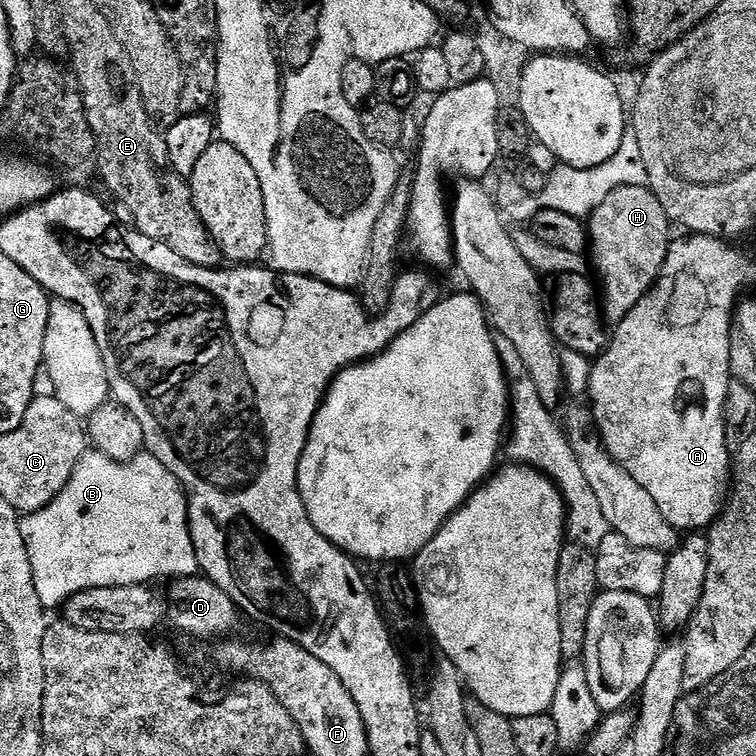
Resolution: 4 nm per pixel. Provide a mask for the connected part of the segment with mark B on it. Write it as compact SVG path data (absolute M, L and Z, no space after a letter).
M95 450L85 451L68 485L42 510L27 513L20 521L20 529L30 554L34 590L38 590L45 610L59 609L72 596L91 588L148 584L163 576L179 578L200 572L188 529L188 497L184 487L158 458L147 454L119 464Z

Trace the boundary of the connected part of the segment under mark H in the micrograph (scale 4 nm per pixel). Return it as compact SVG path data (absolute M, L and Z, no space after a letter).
M622 186L594 209L587 221L590 241L590 260L600 271L602 315L615 326L638 306L638 302L652 289L668 257L670 221L662 202L647 186Z

